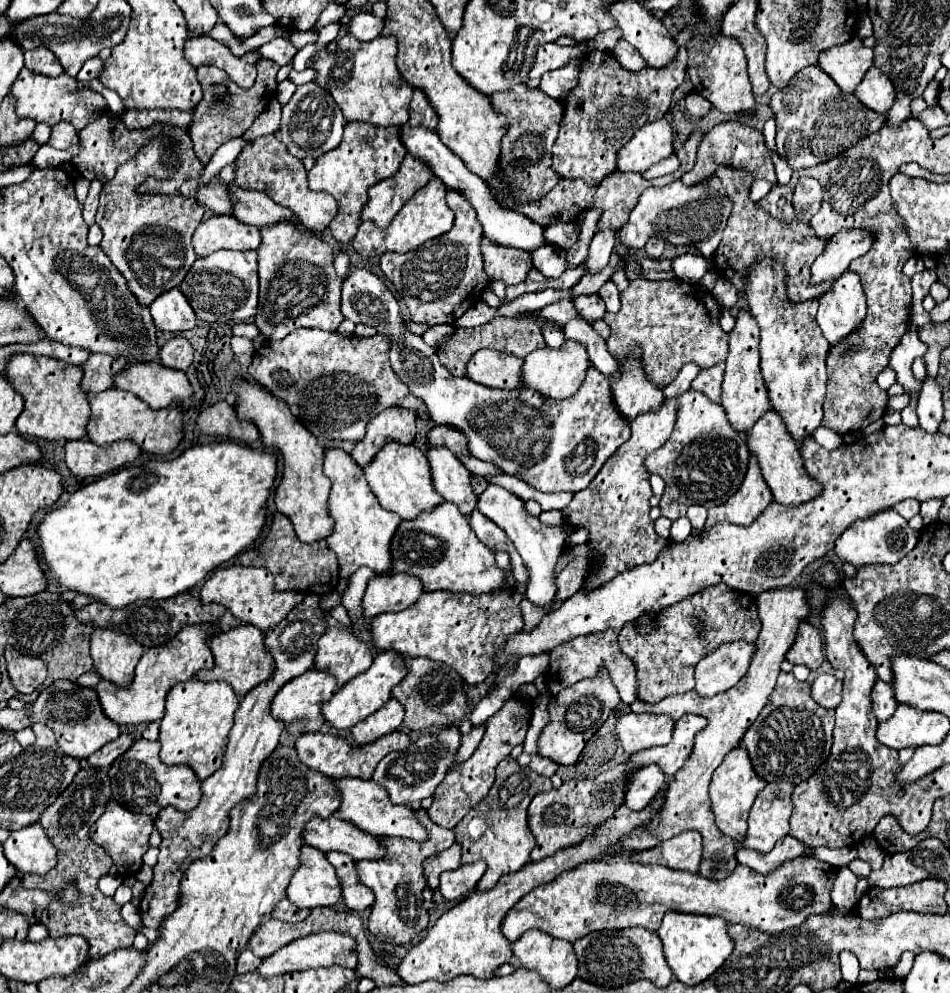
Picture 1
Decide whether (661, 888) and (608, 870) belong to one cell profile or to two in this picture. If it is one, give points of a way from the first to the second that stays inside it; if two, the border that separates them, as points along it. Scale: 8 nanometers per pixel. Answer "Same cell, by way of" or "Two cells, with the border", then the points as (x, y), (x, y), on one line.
Same cell, by way of (640, 883)

